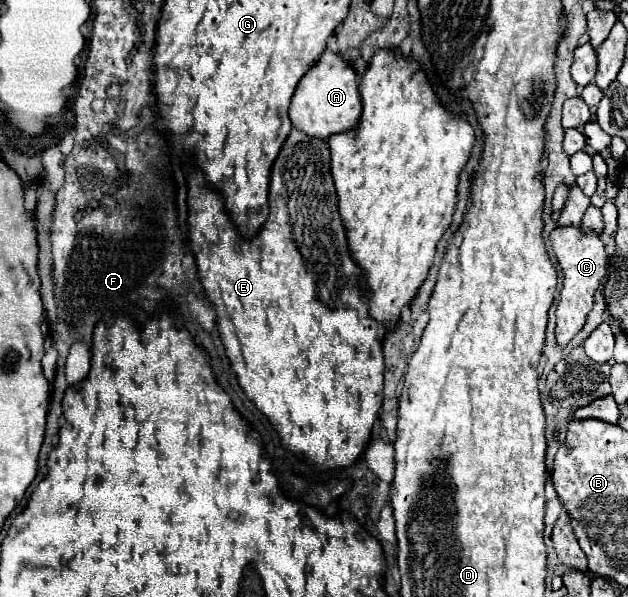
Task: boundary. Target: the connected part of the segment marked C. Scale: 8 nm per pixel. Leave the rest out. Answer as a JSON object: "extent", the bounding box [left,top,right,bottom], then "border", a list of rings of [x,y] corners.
{"extent":[551,227,607,349],"border":[[[557,227],[551,233],[551,247],[557,255],[561,273],[563,273],[563,289],[561,299],[557,303],[557,347],[563,349],[575,333],[581,331],[581,327],[587,321],[587,315],[593,309],[593,295],[599,289],[599,285],[607,283],[607,253],[603,247],[603,241],[595,233],[583,233],[579,227]]]}

